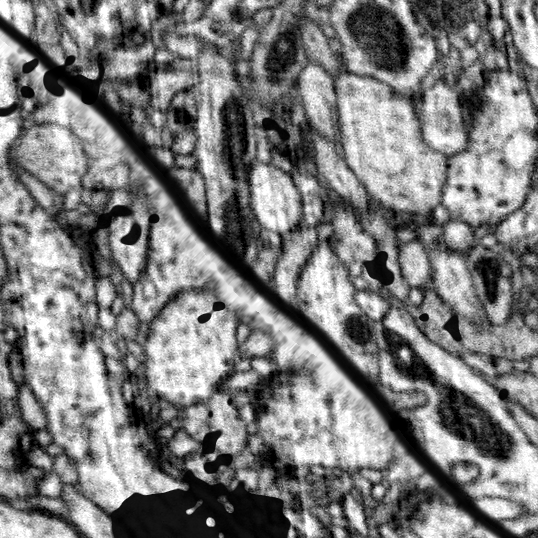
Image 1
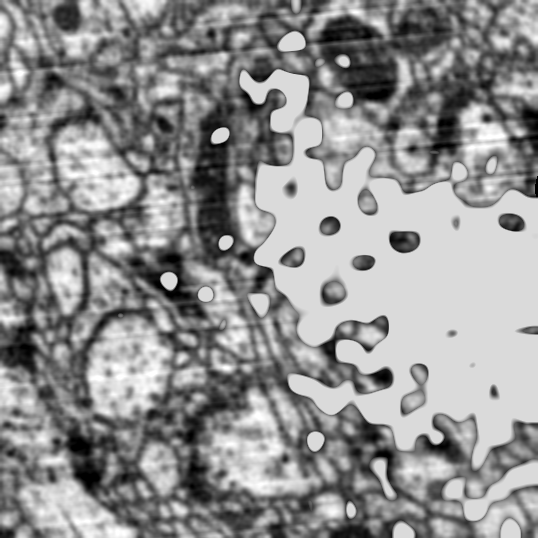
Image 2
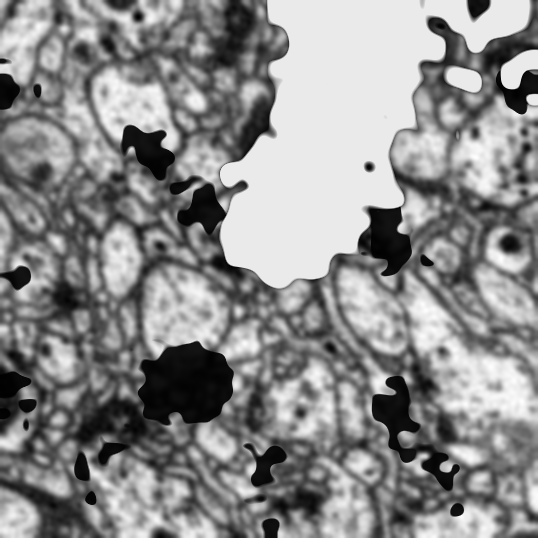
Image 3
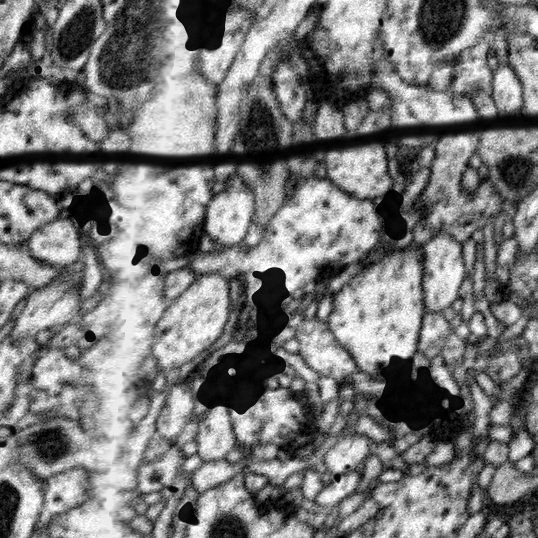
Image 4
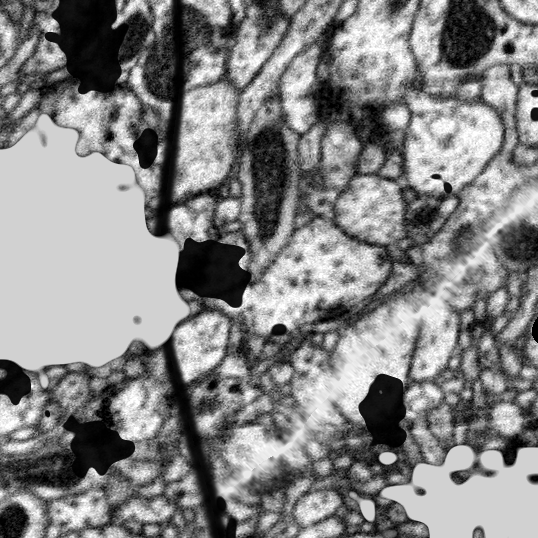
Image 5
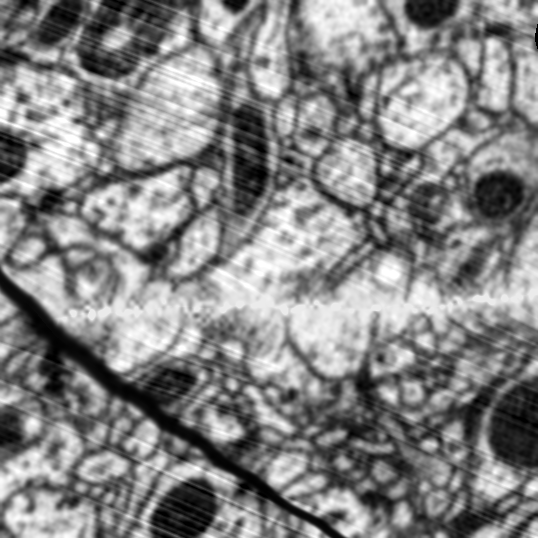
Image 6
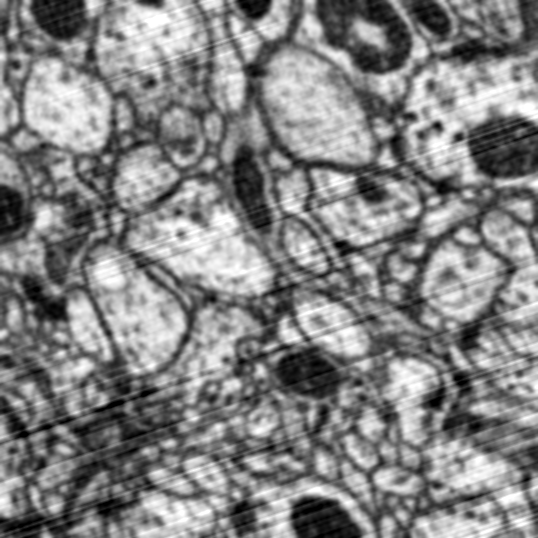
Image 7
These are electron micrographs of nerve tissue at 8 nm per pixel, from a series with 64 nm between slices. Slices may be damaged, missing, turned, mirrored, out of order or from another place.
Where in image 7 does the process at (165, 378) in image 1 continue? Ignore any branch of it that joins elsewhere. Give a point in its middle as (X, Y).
(148, 325)

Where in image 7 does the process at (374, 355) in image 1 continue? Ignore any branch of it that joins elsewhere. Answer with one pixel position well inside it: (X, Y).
(328, 323)

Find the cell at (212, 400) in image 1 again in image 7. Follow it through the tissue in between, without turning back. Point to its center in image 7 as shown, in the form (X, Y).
(210, 476)

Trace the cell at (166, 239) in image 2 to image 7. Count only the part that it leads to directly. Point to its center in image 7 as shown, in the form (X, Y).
(143, 177)

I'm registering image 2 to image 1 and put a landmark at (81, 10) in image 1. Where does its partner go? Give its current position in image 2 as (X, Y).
(63, 20)

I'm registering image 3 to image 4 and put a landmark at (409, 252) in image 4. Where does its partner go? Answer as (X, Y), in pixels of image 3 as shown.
(150, 250)

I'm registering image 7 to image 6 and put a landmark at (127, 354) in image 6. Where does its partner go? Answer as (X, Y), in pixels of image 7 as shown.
(348, 339)

